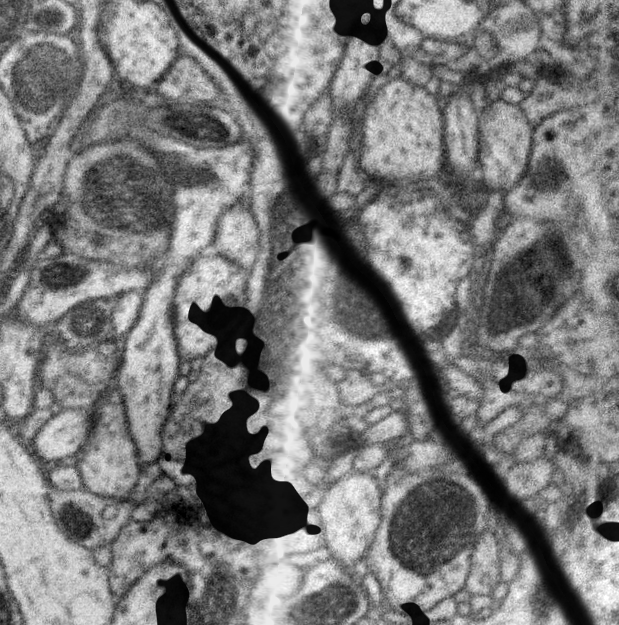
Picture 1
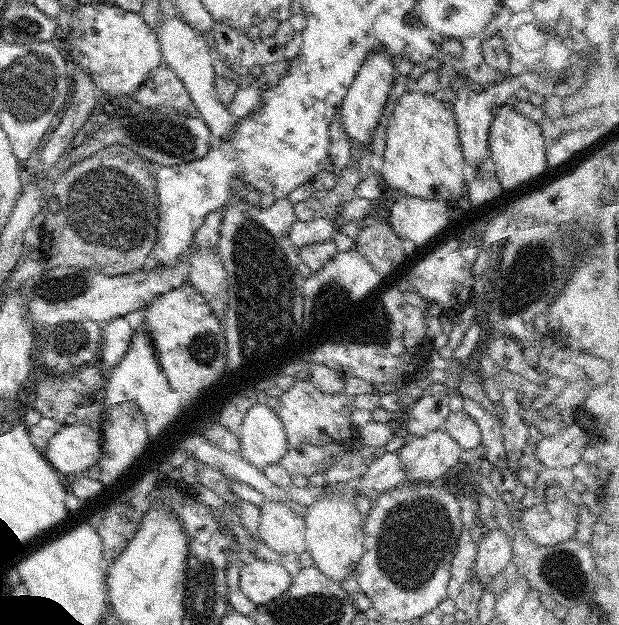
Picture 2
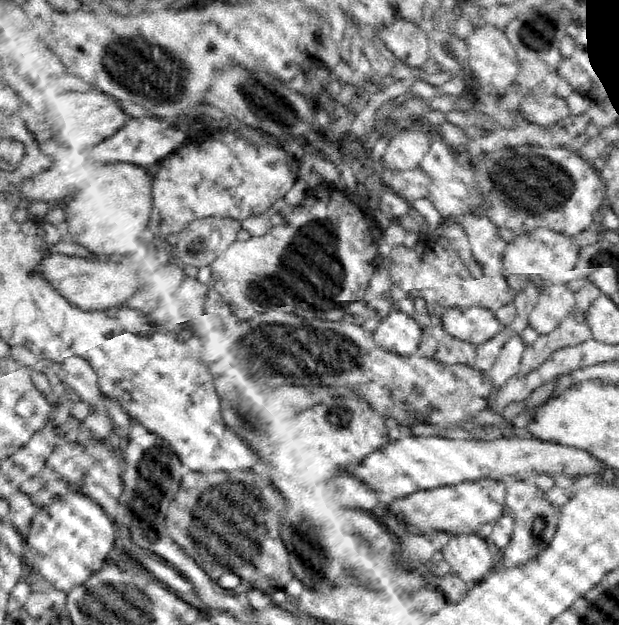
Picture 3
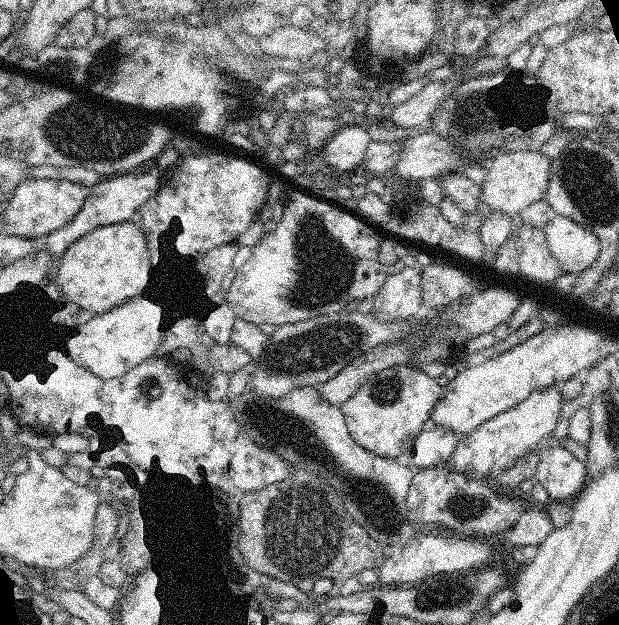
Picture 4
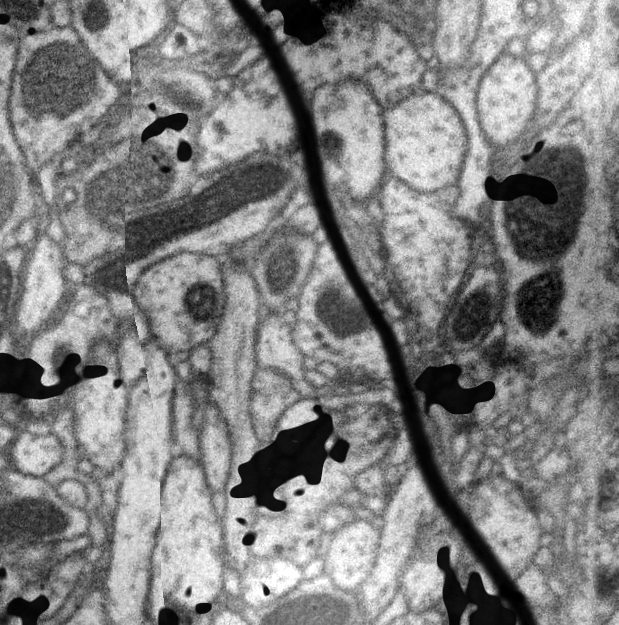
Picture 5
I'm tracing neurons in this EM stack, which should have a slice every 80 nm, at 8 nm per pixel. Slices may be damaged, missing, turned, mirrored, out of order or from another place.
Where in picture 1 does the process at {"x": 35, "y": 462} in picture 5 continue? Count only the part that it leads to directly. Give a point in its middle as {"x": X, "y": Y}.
{"x": 61, "y": 437}

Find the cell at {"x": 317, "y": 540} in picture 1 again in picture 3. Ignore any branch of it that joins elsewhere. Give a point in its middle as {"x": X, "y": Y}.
{"x": 557, "y": 301}

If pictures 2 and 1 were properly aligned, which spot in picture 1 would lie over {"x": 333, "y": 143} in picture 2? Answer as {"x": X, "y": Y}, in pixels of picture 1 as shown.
{"x": 313, "y": 140}

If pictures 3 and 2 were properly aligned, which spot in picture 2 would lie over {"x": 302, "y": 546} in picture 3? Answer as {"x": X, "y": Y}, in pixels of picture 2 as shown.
{"x": 82, "y": 280}

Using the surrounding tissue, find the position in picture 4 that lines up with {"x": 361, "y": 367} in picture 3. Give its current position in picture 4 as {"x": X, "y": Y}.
{"x": 382, "y": 336}

